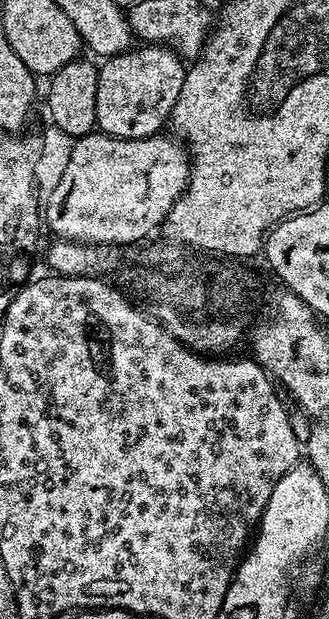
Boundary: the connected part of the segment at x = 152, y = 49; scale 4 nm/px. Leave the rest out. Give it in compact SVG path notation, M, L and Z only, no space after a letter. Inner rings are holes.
M145 43L128 51L109 56L99 65L96 128L107 136L123 140L137 140L157 135L169 123L186 64L171 48L163 44Z

